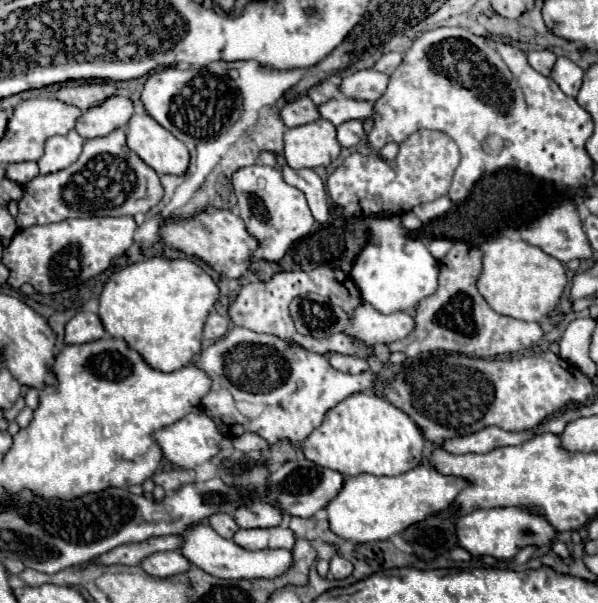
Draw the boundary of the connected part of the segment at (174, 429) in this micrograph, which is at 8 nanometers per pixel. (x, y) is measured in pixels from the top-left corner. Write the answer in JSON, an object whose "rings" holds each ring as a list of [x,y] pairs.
{"rings":[[[192,412],[172,426],[156,432],[164,458],[180,468],[194,468],[220,452],[222,434],[204,412]]]}

